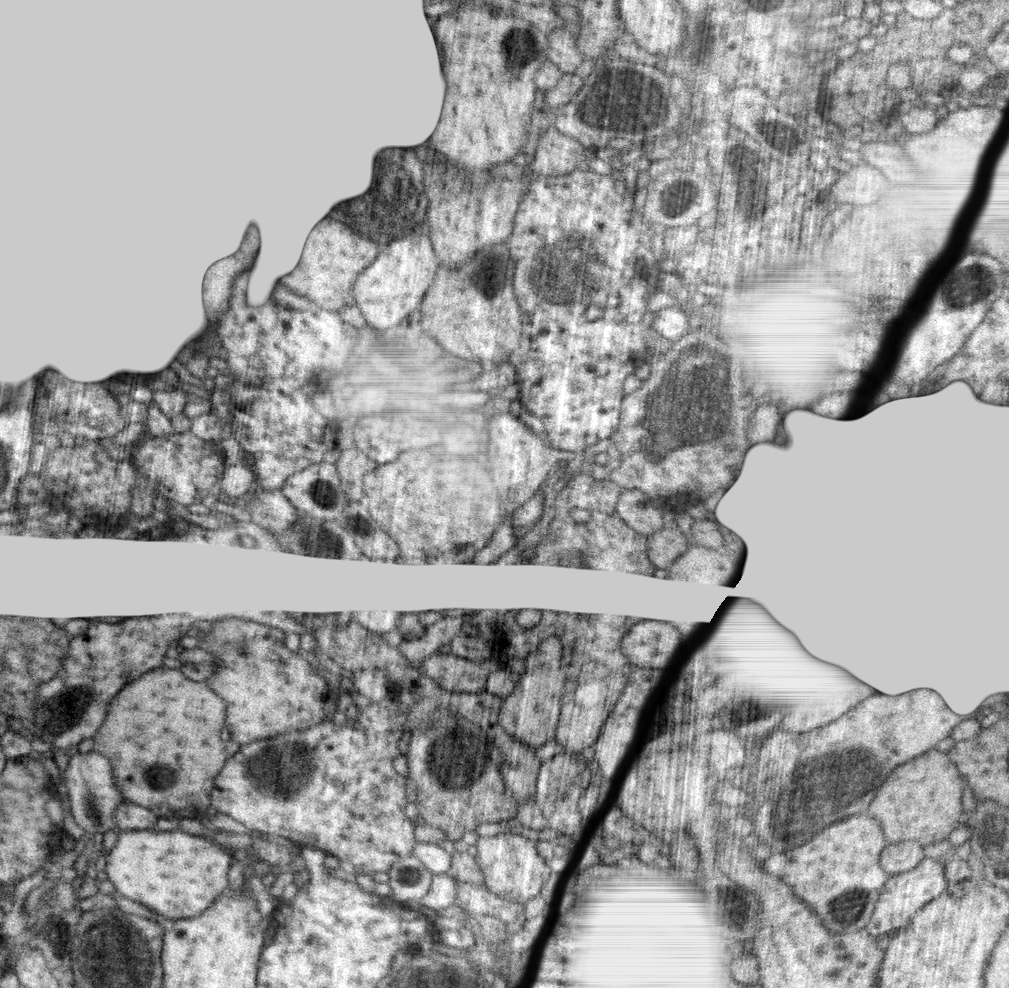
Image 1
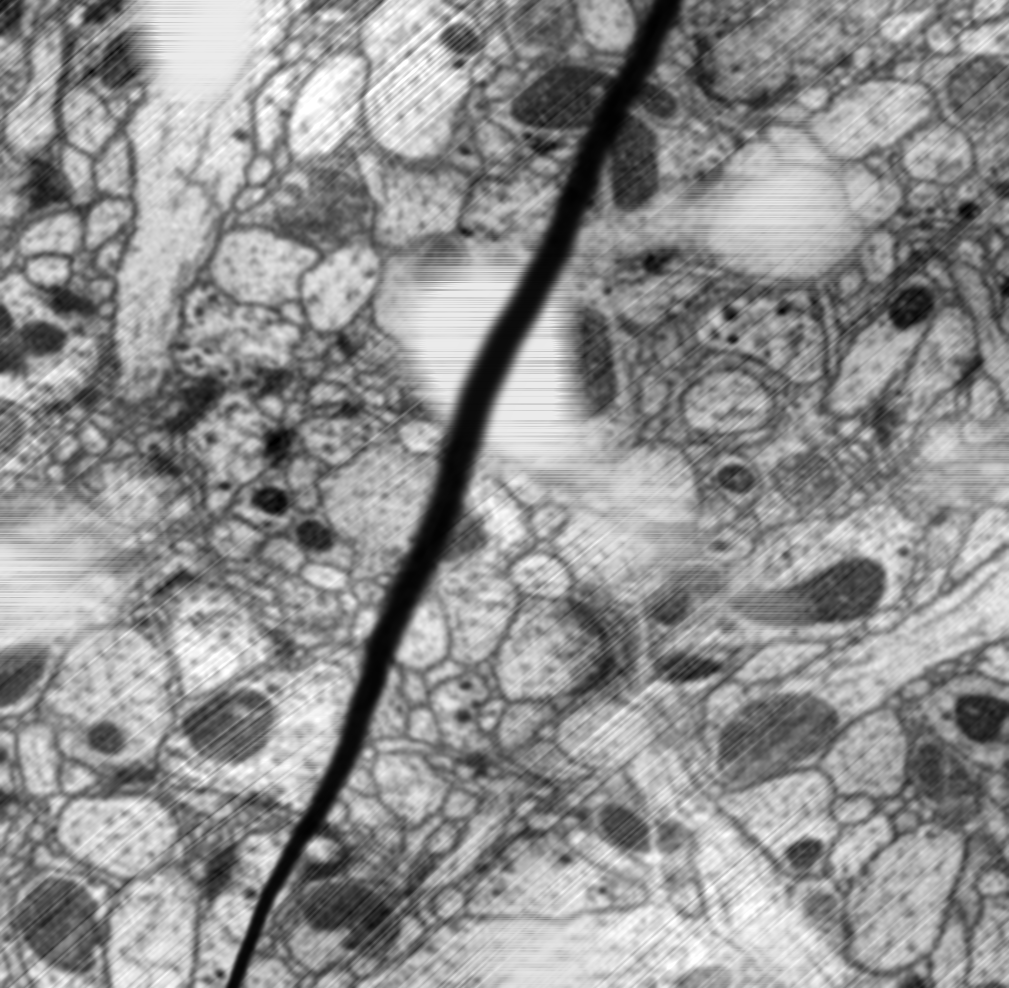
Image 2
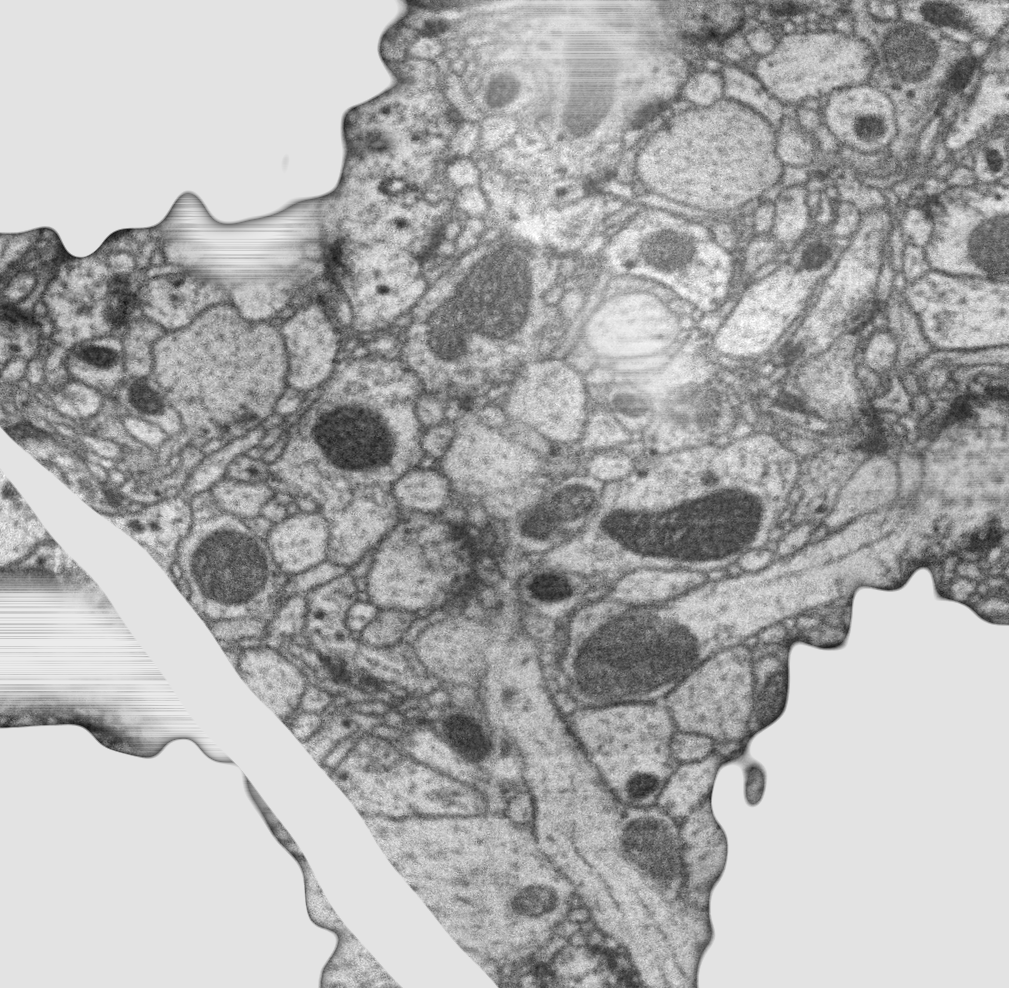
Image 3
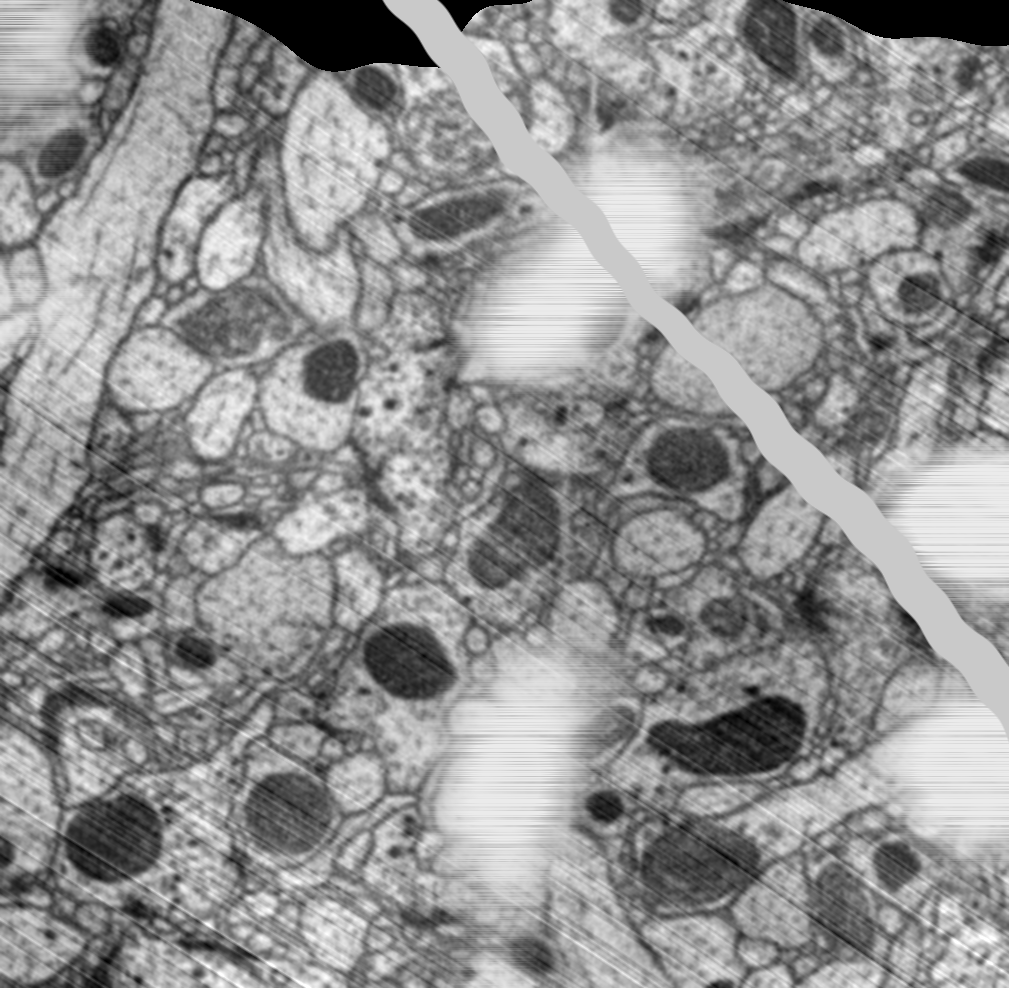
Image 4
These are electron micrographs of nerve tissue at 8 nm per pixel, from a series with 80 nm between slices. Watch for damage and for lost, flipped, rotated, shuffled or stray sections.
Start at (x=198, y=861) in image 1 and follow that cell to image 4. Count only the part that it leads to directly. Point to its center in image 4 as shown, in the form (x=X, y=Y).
(x=24, y=946)

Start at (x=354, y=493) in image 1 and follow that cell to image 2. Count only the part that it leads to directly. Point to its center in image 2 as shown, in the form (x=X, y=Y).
(x=305, y=469)

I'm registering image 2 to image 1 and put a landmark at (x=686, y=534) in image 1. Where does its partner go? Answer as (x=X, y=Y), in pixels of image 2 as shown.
(x=571, y=503)

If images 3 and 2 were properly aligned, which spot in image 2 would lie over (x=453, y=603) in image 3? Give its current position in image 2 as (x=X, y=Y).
(x=589, y=689)

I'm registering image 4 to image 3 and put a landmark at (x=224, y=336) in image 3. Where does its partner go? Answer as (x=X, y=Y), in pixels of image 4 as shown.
(x=269, y=574)

